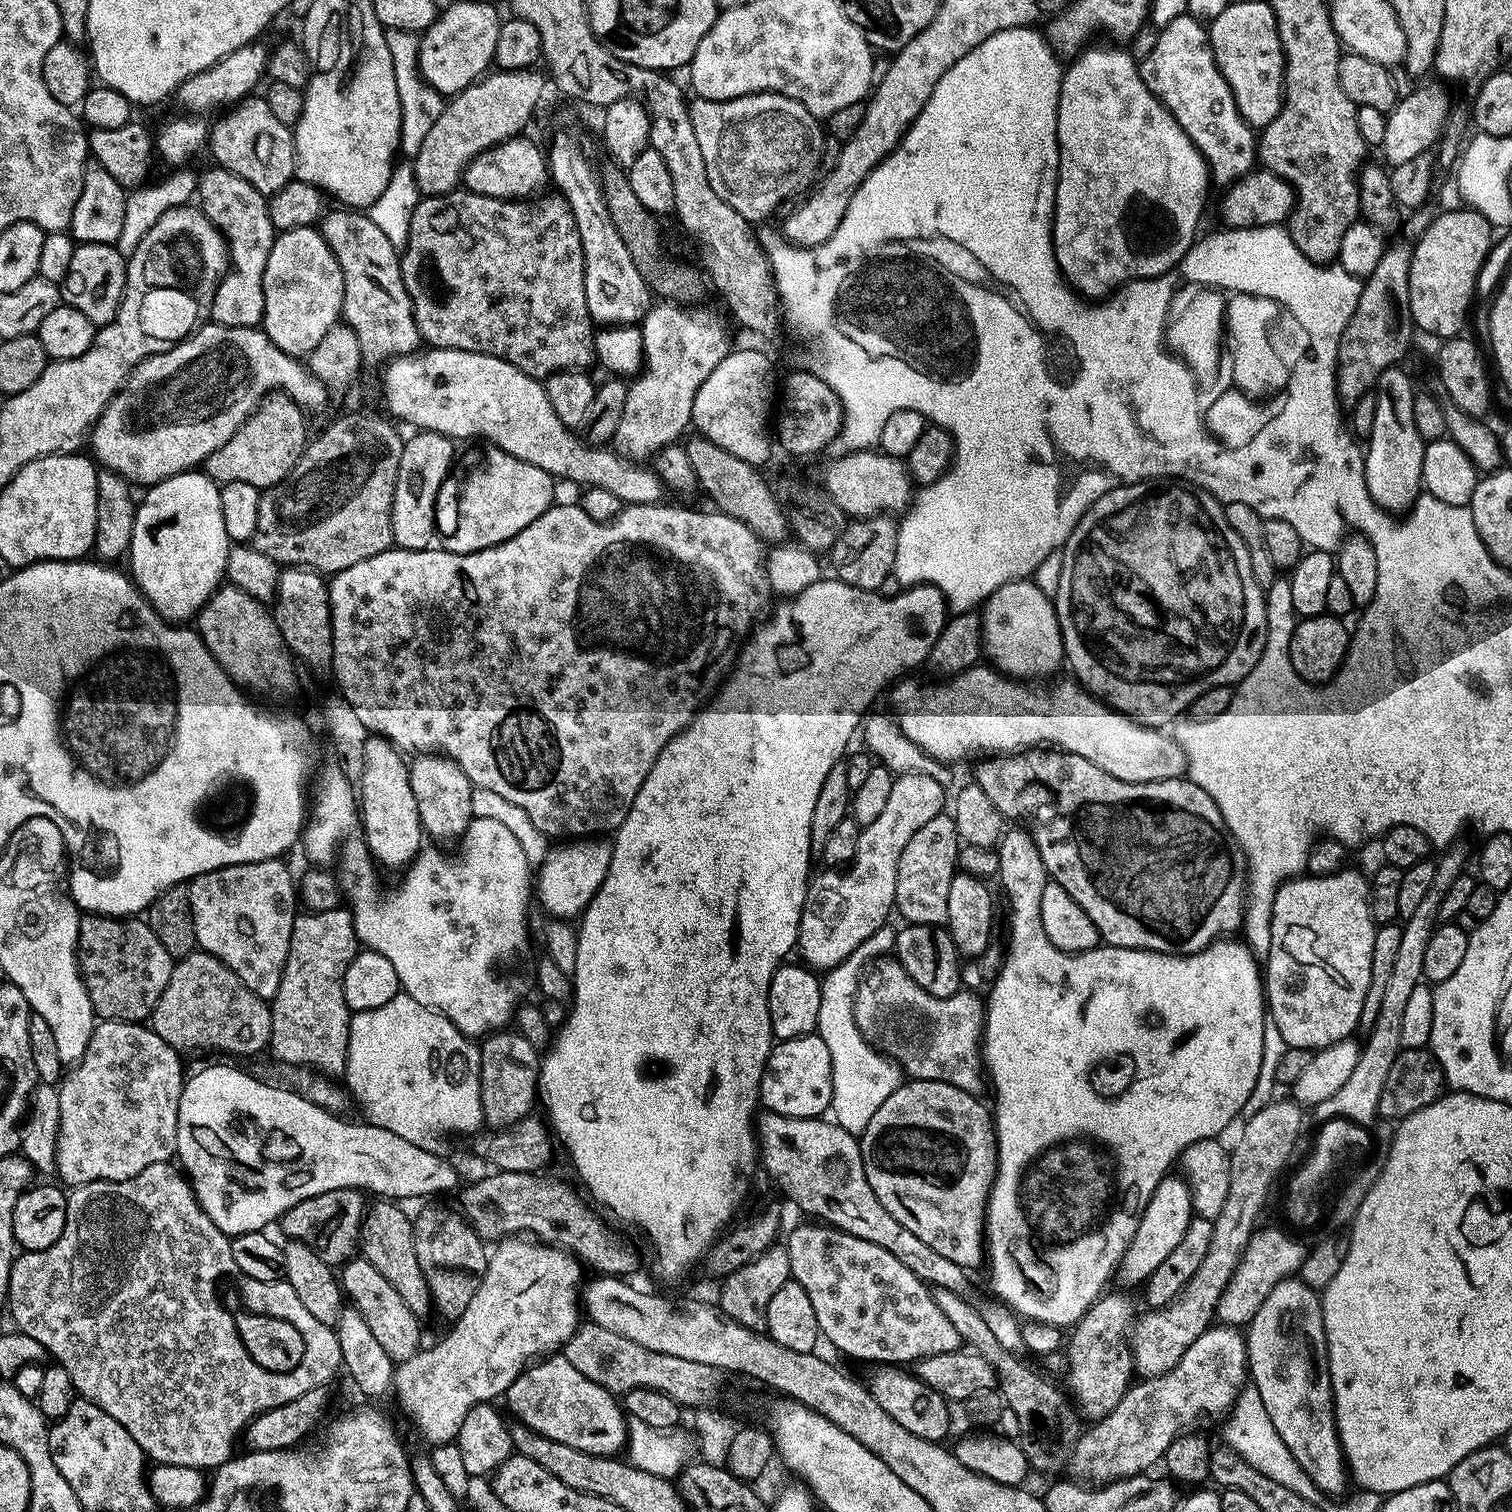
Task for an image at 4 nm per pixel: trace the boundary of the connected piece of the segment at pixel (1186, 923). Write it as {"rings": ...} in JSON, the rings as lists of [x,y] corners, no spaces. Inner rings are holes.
{"rings":[[[1037,746],[1023,752],[1011,754],[997,754],[981,759],[976,768],[974,782],[986,790],[994,806],[1002,813],[1005,821],[1023,822],[1027,831],[1031,832],[1032,840],[1038,846],[1038,854],[1042,854],[1042,862],[1046,866],[1049,877],[1094,922],[1094,926],[1100,932],[1101,941],[1109,948],[1137,948],[1138,950],[1150,950],[1161,952],[1171,956],[1189,956],[1207,948],[1209,944],[1227,937],[1241,927],[1244,918],[1244,906],[1246,903],[1246,865],[1243,851],[1237,846],[1236,839],[1230,834],[1218,806],[1214,806],[1214,798],[1204,789],[1203,784],[1195,784],[1187,778],[1166,778],[1158,782],[1122,782],[1114,778],[1114,774],[1106,774],[1106,770],[1100,770],[1086,758],[1082,758],[1073,752],[1063,750],[1045,750]]]}

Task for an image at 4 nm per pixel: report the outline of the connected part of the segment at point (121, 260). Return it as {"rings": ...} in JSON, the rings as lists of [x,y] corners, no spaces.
{"rings":[[[77,243],[74,258],[70,258],[70,270],[59,285],[61,301],[69,304],[74,310],[86,314],[86,318],[90,318],[90,322],[94,325],[109,324],[116,318],[116,312],[120,308],[127,273],[126,258],[115,244]]]}

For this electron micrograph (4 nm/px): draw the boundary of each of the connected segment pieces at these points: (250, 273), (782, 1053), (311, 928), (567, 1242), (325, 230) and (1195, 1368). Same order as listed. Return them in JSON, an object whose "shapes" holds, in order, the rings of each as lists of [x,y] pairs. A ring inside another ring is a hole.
{"shapes":[[[[219,166],[211,167],[206,169],[204,173],[201,171],[198,176],[196,186],[198,207],[201,212],[206,214],[206,218],[212,220],[212,224],[221,232],[225,242],[228,243],[228,263],[230,267],[214,294],[210,320],[211,323],[221,324],[227,328],[254,328],[264,318],[262,274],[266,274],[266,258],[270,258],[270,250],[274,246],[278,230],[273,226],[268,213],[268,200],[261,192],[254,190],[254,186],[250,186],[250,182],[246,182],[246,178],[238,178],[238,174]]],[[[818,1034],[781,1040],[764,1061],[760,1083],[760,1104],[767,1111],[790,1118],[823,1117],[834,1104],[834,1073],[830,1050]]],[[[341,906],[321,912],[304,910],[297,915],[294,930],[290,934],[290,954],[286,958],[282,982],[278,986],[278,994],[270,1001],[272,1010],[270,1052],[281,1060],[281,1065],[310,1068],[314,1072],[333,1078],[343,1077],[344,1067],[348,1064],[348,1035],[352,1021],[344,993],[344,979],[357,951],[354,918],[347,907]]],[[[496,1170],[491,1174],[493,1176],[484,1176],[481,1180],[474,1181],[461,1194],[458,1205],[459,1211],[480,1235],[481,1240],[500,1242],[505,1238],[527,1234],[541,1244],[550,1244],[575,1256],[581,1265],[589,1264],[593,1273],[631,1277],[631,1272],[636,1268],[635,1254],[630,1249],[623,1248],[608,1233],[607,1226],[600,1221],[601,1213],[579,1191],[576,1193],[570,1185],[563,1184],[560,1180],[547,1180],[544,1174],[535,1172]]],[[[325,211],[318,227],[324,241],[338,258],[338,266],[344,275],[343,323],[358,334],[365,361],[387,362],[397,356],[415,353],[422,341],[414,322],[410,294],[406,294],[402,282],[400,252],[363,211],[339,211]]],[[[1210,1326],[1202,1334],[1198,1334],[1198,1338],[1194,1338],[1194,1342],[1190,1342],[1190,1350],[1186,1350],[1186,1354],[1182,1354],[1182,1358],[1178,1362],[1178,1366],[1174,1366],[1166,1374],[1161,1376],[1149,1376],[1141,1379],[1139,1382],[1133,1383],[1126,1390],[1126,1394],[1122,1398],[1122,1402],[1118,1402],[1118,1406],[1114,1406],[1114,1410],[1110,1414],[1106,1414],[1101,1420],[1095,1421],[1091,1425],[1092,1429],[1085,1431],[1080,1437],[1078,1446],[1074,1454],[1072,1455],[1072,1463],[1070,1465],[1070,1472],[1077,1481],[1091,1482],[1093,1485],[1099,1486],[1101,1484],[1107,1484],[1113,1480],[1127,1480],[1129,1476],[1138,1476],[1147,1473],[1148,1468],[1152,1468],[1161,1463],[1166,1454],[1166,1450],[1170,1446],[1170,1442],[1174,1442],[1174,1438],[1178,1438],[1181,1434],[1191,1432],[1201,1427],[1200,1423],[1203,1420],[1219,1420],[1223,1421],[1225,1417],[1233,1409],[1234,1403],[1236,1403],[1239,1394],[1246,1387],[1246,1381],[1249,1379],[1250,1373],[1248,1370],[1248,1345],[1246,1343],[1246,1336],[1243,1331],[1235,1332],[1232,1328],[1216,1328],[1217,1326]]]]}

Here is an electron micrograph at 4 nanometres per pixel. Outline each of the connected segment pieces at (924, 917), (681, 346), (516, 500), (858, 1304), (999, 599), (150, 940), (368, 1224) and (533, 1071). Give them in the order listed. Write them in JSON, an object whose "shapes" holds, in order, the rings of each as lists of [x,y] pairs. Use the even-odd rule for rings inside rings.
{"shapes":[[[[941,814],[930,818],[922,830],[914,833],[914,838],[906,842],[906,850],[902,850],[902,858],[898,858],[898,882],[896,883],[895,911],[900,912],[901,921],[909,924],[925,924],[926,926],[947,925],[946,905],[950,895],[950,882],[957,874],[960,858],[961,838],[956,829],[954,818],[950,814]]],[[[656,302],[639,325],[644,347],[642,374],[628,384],[626,406],[614,441],[615,451],[637,462],[648,462],[666,446],[677,443],[692,424],[694,398],[714,366],[730,351],[729,321],[700,306]]],[[[485,448],[488,449],[484,461],[465,478],[460,488],[456,530],[442,542],[447,552],[477,552],[498,546],[514,538],[518,530],[526,530],[534,518],[542,518],[557,499],[557,481],[546,470],[538,470],[538,466],[530,466],[530,462],[522,462],[522,458],[514,458],[514,454],[506,454],[501,448]]],[[[808,1223],[812,1224],[796,1227],[784,1246],[790,1258],[791,1277],[809,1295],[820,1333],[826,1342],[828,1340],[836,1349],[852,1358],[888,1366],[907,1364],[906,1362],[912,1364],[922,1357],[933,1357],[961,1349],[963,1340],[936,1303],[929,1285],[903,1266],[894,1254],[829,1225]]],[[[1035,579],[1011,580],[998,590],[994,590],[982,605],[982,627],[984,629],[983,651],[993,665],[1004,675],[1013,678],[1032,678],[1028,676],[1048,676],[1059,664],[1065,663],[1064,639],[1060,633],[1060,623],[1053,597],[1038,590]]],[[[95,914],[81,915],[78,955],[80,975],[84,977],[92,1008],[100,1020],[147,1021],[158,1006],[158,998],[162,998],[162,990],[166,990],[166,982],[170,982],[174,963],[174,957],[168,953],[166,946],[158,942],[158,934],[154,934],[154,930],[143,919],[113,918]]],[[[380,1198],[372,1203],[367,1205],[364,1221],[360,1227],[359,1247],[362,1249],[363,1259],[371,1262],[382,1273],[382,1278],[386,1278],[386,1282],[390,1282],[390,1286],[394,1286],[394,1290],[402,1294],[402,1302],[410,1306],[410,1310],[417,1318],[433,1315],[430,1286],[426,1274],[422,1272],[422,1266],[418,1266],[416,1229],[413,1221],[410,1216],[408,1220],[399,1203],[387,1198]]],[[[519,1030],[489,1032],[478,1044],[480,1050],[480,1097],[484,1124],[492,1130],[507,1130],[523,1120],[538,1104],[541,1053]]]]}

